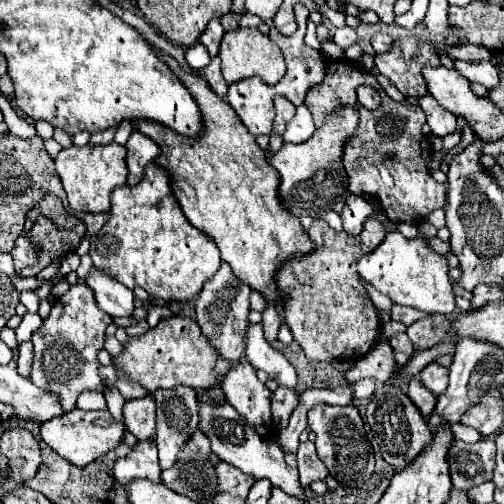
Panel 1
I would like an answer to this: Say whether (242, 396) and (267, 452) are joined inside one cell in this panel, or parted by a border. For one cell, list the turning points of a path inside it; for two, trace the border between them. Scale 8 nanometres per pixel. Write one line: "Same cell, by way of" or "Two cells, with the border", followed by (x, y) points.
Two cells, with the border (227, 402), (263, 438), (270, 439)

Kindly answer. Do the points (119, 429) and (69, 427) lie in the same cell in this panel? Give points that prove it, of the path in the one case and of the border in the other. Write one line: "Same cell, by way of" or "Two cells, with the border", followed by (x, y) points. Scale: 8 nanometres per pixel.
Same cell, by way of (91, 431)

